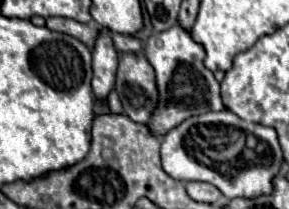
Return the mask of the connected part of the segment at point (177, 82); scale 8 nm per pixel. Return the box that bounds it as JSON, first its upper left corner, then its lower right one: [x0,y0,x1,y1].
[145,24,225,136]

